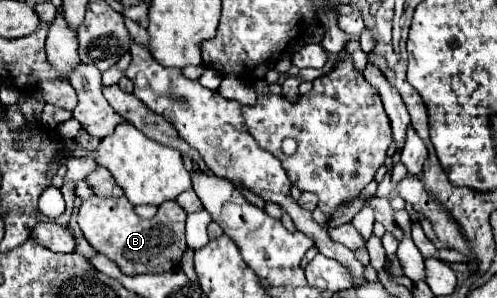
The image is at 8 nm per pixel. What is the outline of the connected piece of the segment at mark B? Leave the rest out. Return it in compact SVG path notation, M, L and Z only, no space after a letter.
M92 195L80 205L78 213L78 225L86 241L96 251L112 259L124 275L132 277L146 273L164 273L180 265L180 259L186 251L184 223L186 223L186 213L184 209L180 209L176 201L162 203L154 219L140 219L126 197L114 199L114 197Z

